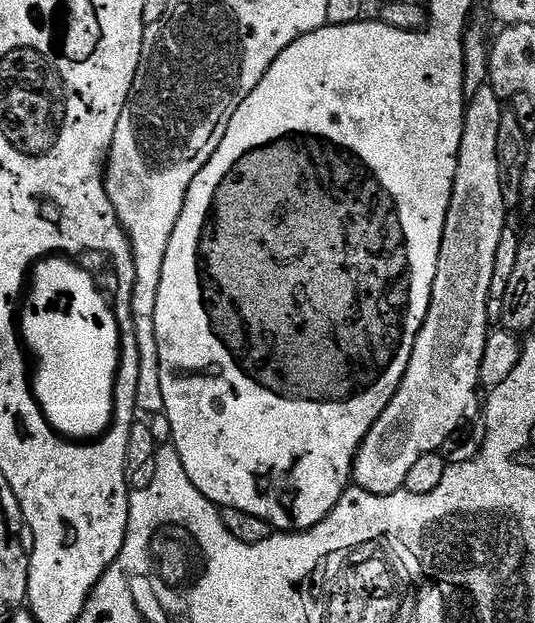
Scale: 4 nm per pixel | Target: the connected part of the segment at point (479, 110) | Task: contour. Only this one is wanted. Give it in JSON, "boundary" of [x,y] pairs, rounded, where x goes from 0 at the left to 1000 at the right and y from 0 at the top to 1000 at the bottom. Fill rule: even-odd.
{"boundary":[[[916,136],[893,143],[893,149],[886,149],[873,161],[856,271],[849,284],[841,335],[834,342],[804,496],[778,543],[766,586],[729,650],[721,650],[714,669],[699,676],[692,695],[684,695],[665,737],[658,742],[664,780],[701,795],[727,795],[750,787],[759,772],[759,759],[766,759],[766,751],[781,742],[781,734],[796,734],[796,727],[821,724],[824,714],[845,703],[847,695],[862,690],[865,679],[860,677],[873,669],[875,658],[890,640],[890,626],[899,626],[895,592],[901,589],[903,560],[916,536],[912,472],[916,451],[923,445],[923,413],[931,408],[931,387],[938,387],[938,368],[946,356],[946,327],[938,316],[931,271],[931,201],[938,201],[944,177],[944,167]]]}

